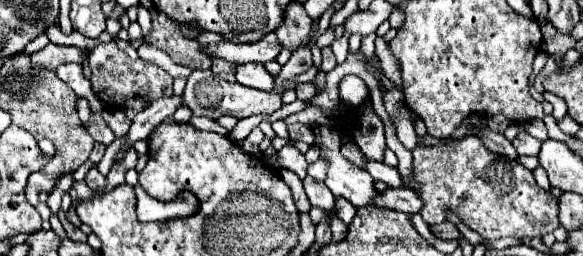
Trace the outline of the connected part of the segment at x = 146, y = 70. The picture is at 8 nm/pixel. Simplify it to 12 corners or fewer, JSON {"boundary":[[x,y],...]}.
{"boundary":[[115,42],[92,49],[92,90],[105,108],[131,94],[173,94],[173,78],[143,60],[129,64]]}

